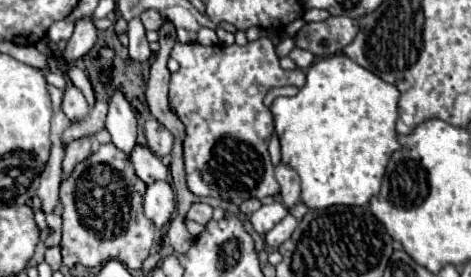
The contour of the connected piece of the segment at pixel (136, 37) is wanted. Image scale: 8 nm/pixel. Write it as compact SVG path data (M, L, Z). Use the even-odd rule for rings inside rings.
M134 18L128 23L128 53L130 59L138 63L148 63L152 51L150 51L149 42L146 39L146 30L140 18Z

